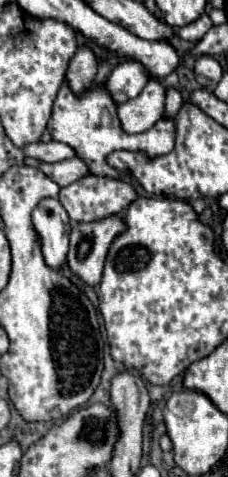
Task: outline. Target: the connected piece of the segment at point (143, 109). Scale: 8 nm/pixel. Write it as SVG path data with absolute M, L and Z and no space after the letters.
M150 79L142 93L134 99L128 99L118 107L118 117L126 133L142 133L154 127L164 115L166 87L158 79Z

